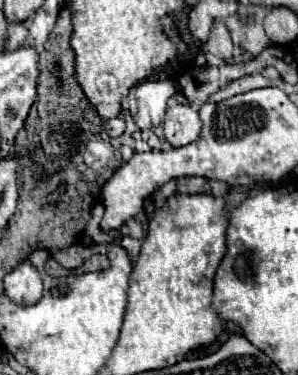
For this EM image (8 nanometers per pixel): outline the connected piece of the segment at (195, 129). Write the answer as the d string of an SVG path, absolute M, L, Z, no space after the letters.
M183 104L169 106L163 122L163 132L165 140L175 148L191 144L193 140L199 138L201 132L201 120L197 110Z

